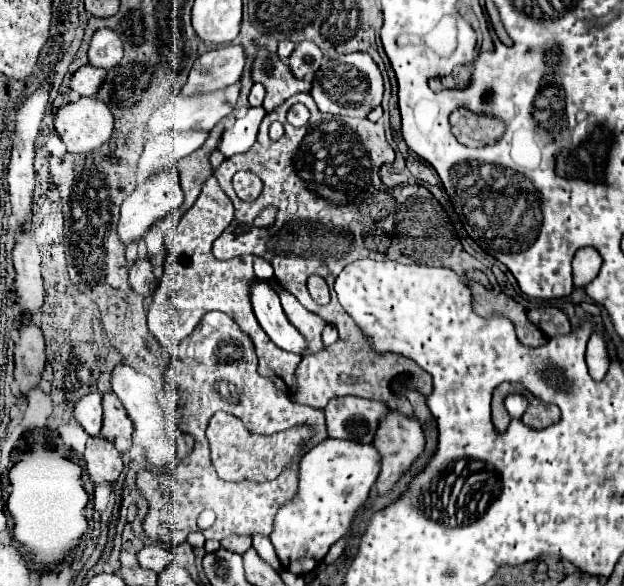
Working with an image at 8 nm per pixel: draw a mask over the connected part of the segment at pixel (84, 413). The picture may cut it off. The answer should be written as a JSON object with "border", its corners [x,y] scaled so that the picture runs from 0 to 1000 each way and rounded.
{"border":[[[144,671],[144,674],[131,677],[119,691],[119,712],[141,742],[154,746],[163,732],[163,674]]]}

